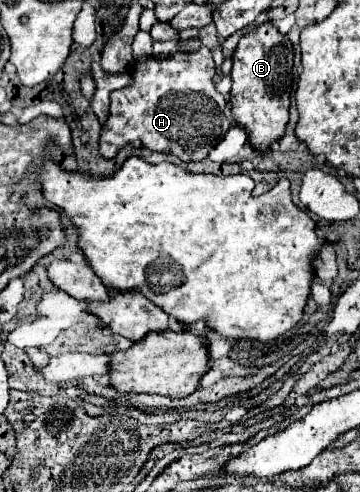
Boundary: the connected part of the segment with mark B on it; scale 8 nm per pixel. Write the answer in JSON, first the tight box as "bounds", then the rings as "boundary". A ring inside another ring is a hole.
{"bounds":[230,22,292,152],"boundary":[[[270,22],[256,26],[256,30],[244,34],[238,48],[232,54],[232,92],[230,108],[234,122],[248,134],[248,142],[254,150],[266,152],[270,144],[284,136],[288,126],[290,90],[292,90],[292,44]]]}

